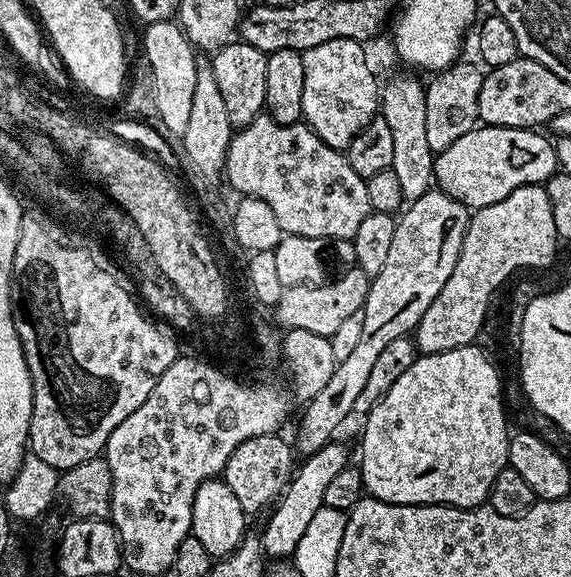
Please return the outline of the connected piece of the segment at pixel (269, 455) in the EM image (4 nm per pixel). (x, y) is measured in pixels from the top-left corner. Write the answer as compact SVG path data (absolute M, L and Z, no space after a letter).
M277 433L251 437L243 441L243 445L239 445L227 461L223 472L225 484L229 486L231 493L235 493L239 505L243 505L246 516L253 517L256 511L264 512L272 508L295 474L294 448L290 444L289 448L281 437Z

